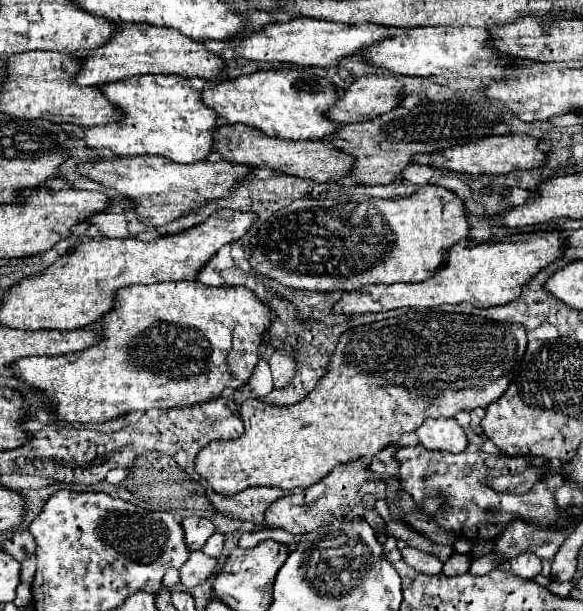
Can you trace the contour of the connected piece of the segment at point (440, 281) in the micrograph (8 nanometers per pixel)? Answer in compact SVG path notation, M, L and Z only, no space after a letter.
M556 230L542 232L542 236L532 236L518 242L488 242L488 244L454 244L448 250L448 262L438 268L438 272L418 284L390 284L374 286L374 296L368 292L344 292L334 304L334 314L368 314L384 312L394 308L436 308L440 304L460 304L470 302L478 308L500 306L516 300L522 292L524 282L528 282L538 270L546 268L560 256L564 238Z

